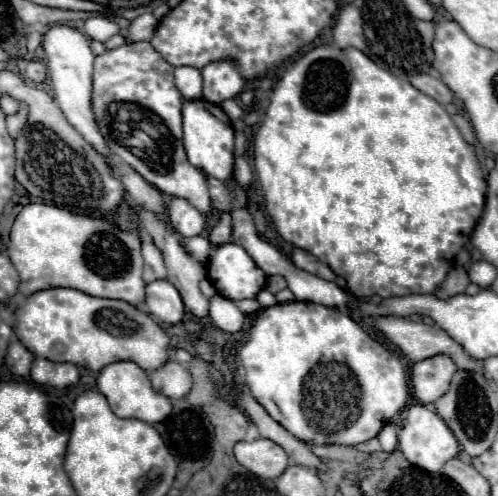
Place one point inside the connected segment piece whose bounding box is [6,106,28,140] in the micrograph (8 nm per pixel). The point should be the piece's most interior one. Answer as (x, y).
(15, 123)

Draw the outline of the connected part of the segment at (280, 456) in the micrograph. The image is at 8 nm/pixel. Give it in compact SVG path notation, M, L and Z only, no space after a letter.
M258 438L234 446L236 460L260 478L278 478L288 466L288 454L272 440Z

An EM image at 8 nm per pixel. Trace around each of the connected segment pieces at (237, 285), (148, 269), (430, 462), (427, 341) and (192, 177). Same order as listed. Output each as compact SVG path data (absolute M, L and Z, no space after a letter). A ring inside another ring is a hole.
M222 244L214 248L206 268L214 288L230 300L256 298L266 286L266 274L238 244Z
M144 242L142 244L142 254L144 254L144 280L154 282L154 280L162 280L168 276L166 266L164 266L164 256L160 254L160 250L154 246L154 242Z
M424 404L408 406L408 410L406 410L406 426L398 434L398 442L400 442L400 450L404 452L404 456L412 464L416 464L416 466L420 466L420 468L424 468L428 472L440 472L442 466L450 458L458 456L458 452L460 452L456 436L452 434L452 430L448 430L446 422L432 408L424 406Z
M376 316L374 318L374 324L376 328L392 342L396 344L404 356L408 356L412 362L418 362L418 360L424 360L424 358L430 358L434 354L448 354L458 370L482 370L474 360L470 360L470 356L462 350L462 346L458 342L454 342L444 330L440 330L438 326L428 326L428 324L422 324L422 322L412 322L410 318L400 318L400 316Z
M128 42L116 50L106 50L94 60L92 110L116 156L164 194L186 198L212 218L216 210L208 194L206 176L188 162L182 146L182 94L174 86L172 72L174 66L150 42Z

